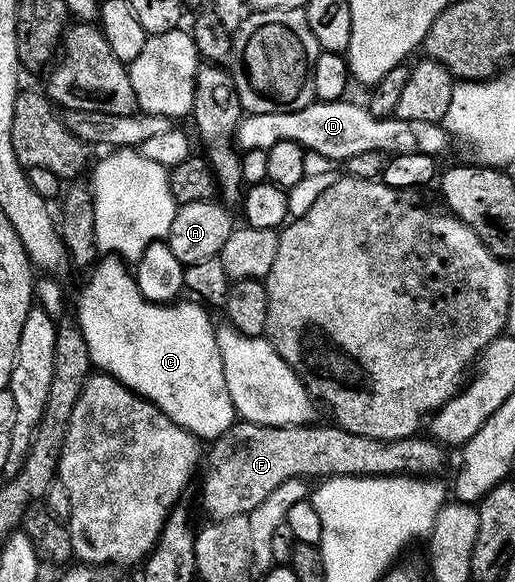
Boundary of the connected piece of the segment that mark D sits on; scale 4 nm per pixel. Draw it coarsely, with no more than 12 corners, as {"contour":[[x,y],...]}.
{"contour":[[318,101],[250,113],[236,145],[279,141],[344,162],[356,154],[425,153],[451,137],[438,121],[378,117]]}

